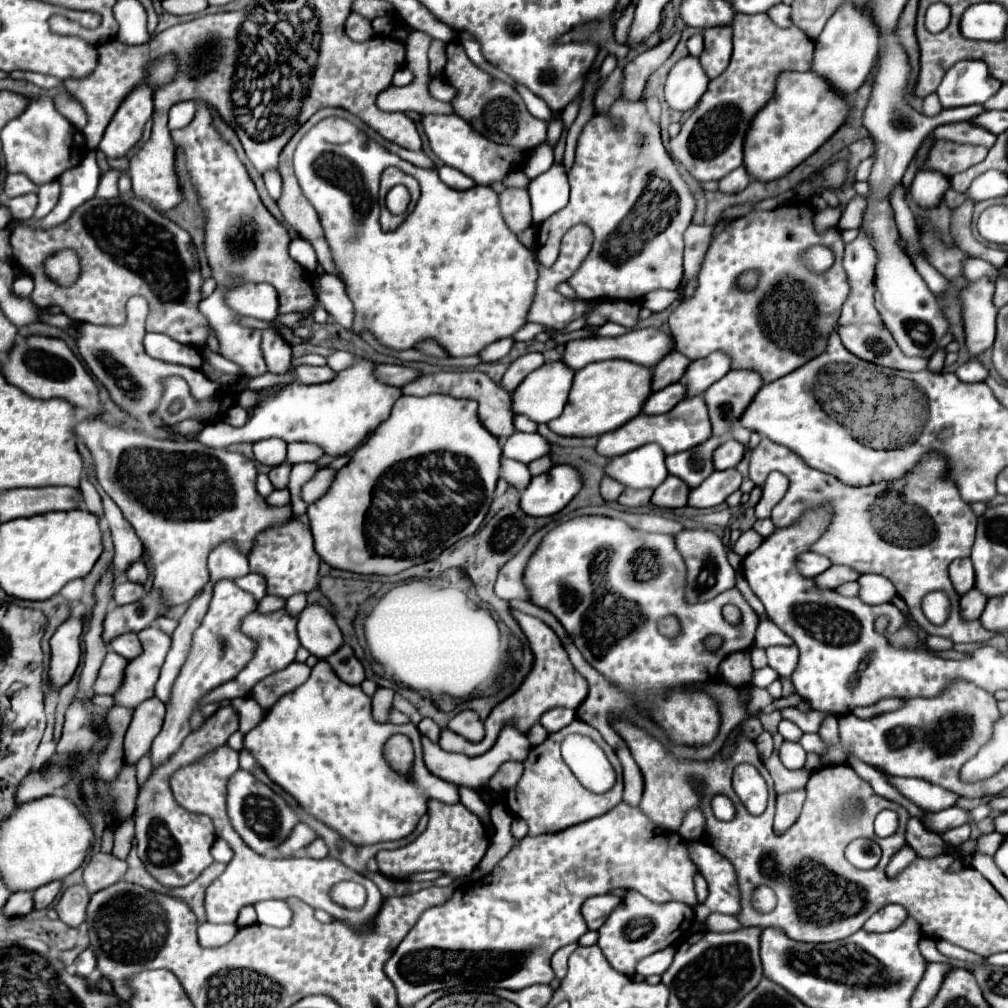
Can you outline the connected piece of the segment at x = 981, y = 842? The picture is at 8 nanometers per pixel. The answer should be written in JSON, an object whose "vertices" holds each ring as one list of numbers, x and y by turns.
{"vertices":[[997,832,986,833,986,835,976,837,976,847,972,851,972,857,974,855,994,855,996,849,1000,847,1005,837]]}

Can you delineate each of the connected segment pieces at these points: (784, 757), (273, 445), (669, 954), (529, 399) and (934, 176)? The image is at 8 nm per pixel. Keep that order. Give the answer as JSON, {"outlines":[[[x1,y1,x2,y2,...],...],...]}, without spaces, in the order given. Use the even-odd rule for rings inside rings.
{"outlines":[[[782,741,780,761,784,763,784,767,788,767,788,769,800,769,804,765,804,759,806,759,806,751,802,749,802,745,790,743,790,741]],[[262,439,254,443,254,457,266,467,276,467,286,461,286,443,282,439]],[[670,945,658,953,652,953,650,957,644,957,638,961,636,965,636,973,642,977,650,977,650,975,664,975,664,971,670,967,670,963,674,961,677,946]],[[562,361,556,363,544,363,542,367,534,369,514,391,512,391,512,411,514,415,526,415,528,419,536,423,548,423,550,419,556,419,568,399,568,391,572,385,574,371,566,367]],[[918,171,912,181,910,195,918,207,936,209,942,203,948,189,950,189,950,183,944,175,936,171]]]}

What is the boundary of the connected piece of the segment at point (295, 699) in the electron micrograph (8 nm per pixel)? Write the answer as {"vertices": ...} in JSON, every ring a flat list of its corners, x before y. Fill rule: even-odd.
{"vertices":[[320,659,316,667,312,669,312,675,306,683,296,687,296,691,284,695,270,707,264,715,264,719,244,735,244,749,258,759,260,767,266,771,266,775,280,785,286,793,290,793,298,805,312,815,314,819,322,821,332,831,340,833,348,843,354,845,374,845,380,841,394,841,400,837,410,835,420,817,426,813,426,801,438,799,446,803,460,801,458,787,438,779,434,773,428,771,422,759,422,735,416,729,414,723,406,725,392,725,392,723,378,723,372,717,372,699,358,687,342,683,338,675,332,671,332,667],[394,733,404,733,414,743,414,781,406,781,398,773,394,773,384,757,382,747,386,739]]}

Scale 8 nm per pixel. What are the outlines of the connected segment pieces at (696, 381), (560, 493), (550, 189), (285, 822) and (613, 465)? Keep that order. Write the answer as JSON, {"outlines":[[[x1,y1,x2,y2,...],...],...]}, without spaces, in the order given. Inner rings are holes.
{"outlines":[[[710,353,704,359,696,359,686,369,686,375,682,377,682,383,686,387,686,397,702,395,712,383,722,379,730,371,730,359,726,355]],[[556,465,548,473,532,477,522,493,520,507,526,515,548,517,560,513,570,499,580,491,580,473,570,465]],[[554,163,546,173,532,179,528,193,532,199,534,225,540,225,542,219,560,211,568,203,568,175,564,163]],[[238,769,228,779,226,787,228,787,226,809,232,821,232,827,244,839,244,843,252,847,256,853,264,855,266,851,280,845,288,837,292,827,298,823,298,815,286,805,286,801,280,795,276,795,270,787,266,787,264,783,258,783,252,773]],[[650,443,610,459,604,467,604,475,618,479,618,483,630,489,656,489,668,477,664,457,662,447]]]}

